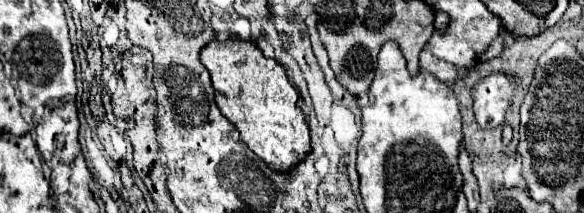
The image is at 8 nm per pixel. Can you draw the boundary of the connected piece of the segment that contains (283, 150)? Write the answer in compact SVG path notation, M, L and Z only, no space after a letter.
M214 38L200 50L200 62L208 68L216 90L220 112L238 128L242 142L274 170L288 170L310 150L310 136L304 112L298 108L298 92L286 78L284 68L262 54L248 40Z

